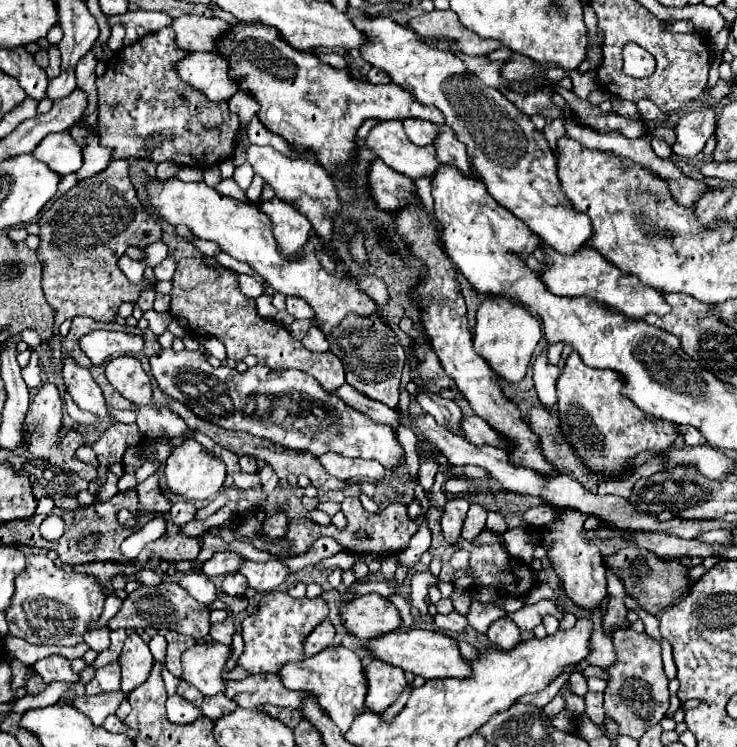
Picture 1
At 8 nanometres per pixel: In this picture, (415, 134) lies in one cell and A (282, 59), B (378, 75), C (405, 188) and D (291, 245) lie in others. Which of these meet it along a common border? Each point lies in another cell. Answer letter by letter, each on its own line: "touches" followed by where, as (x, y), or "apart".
A: touches (420, 119)
B: apart
C: apart
D: apart

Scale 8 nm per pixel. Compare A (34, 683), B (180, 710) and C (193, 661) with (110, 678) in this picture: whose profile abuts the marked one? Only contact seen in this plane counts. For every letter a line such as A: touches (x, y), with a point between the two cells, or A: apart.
A: apart
B: apart
C: apart

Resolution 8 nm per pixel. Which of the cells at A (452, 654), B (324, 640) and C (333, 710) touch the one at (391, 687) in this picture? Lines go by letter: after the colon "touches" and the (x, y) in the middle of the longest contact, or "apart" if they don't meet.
A: touches (389, 663)
B: apart
C: touches (366, 687)

